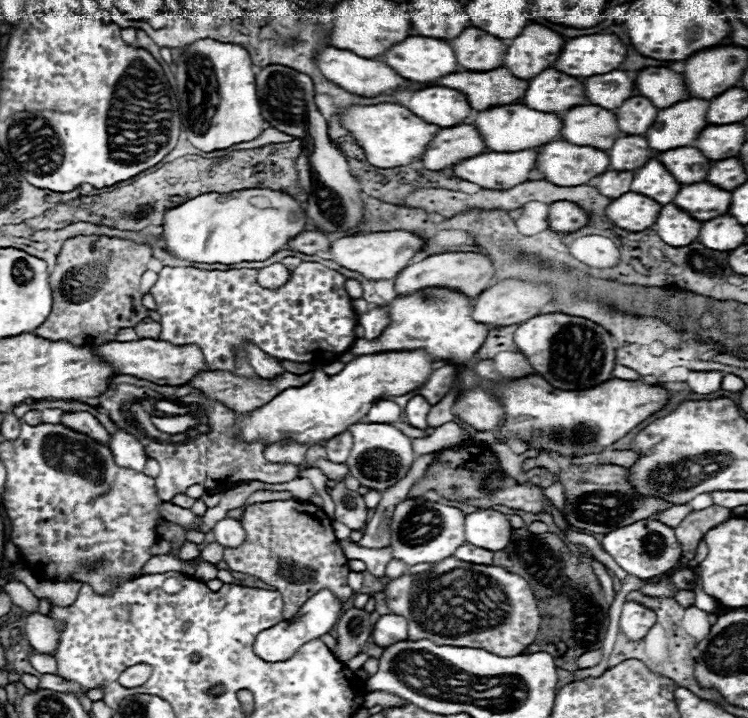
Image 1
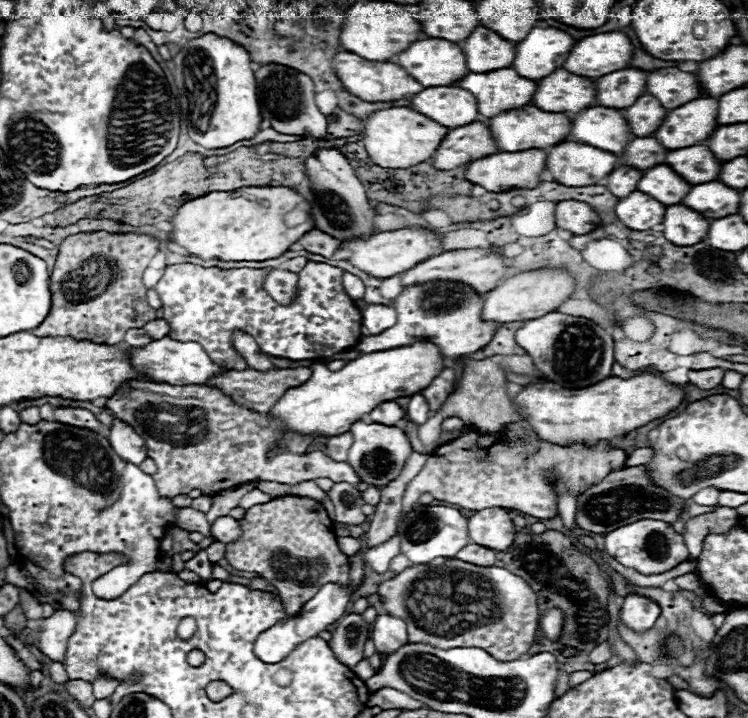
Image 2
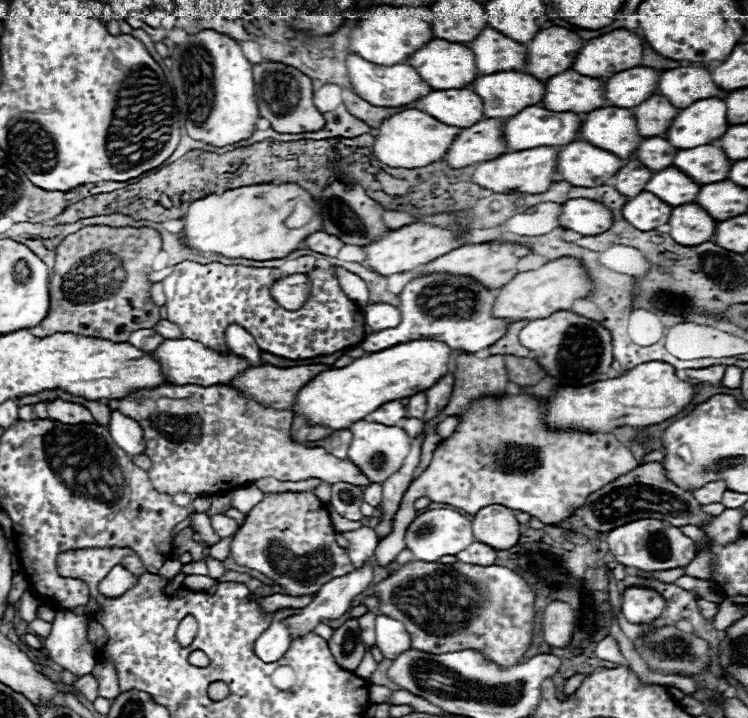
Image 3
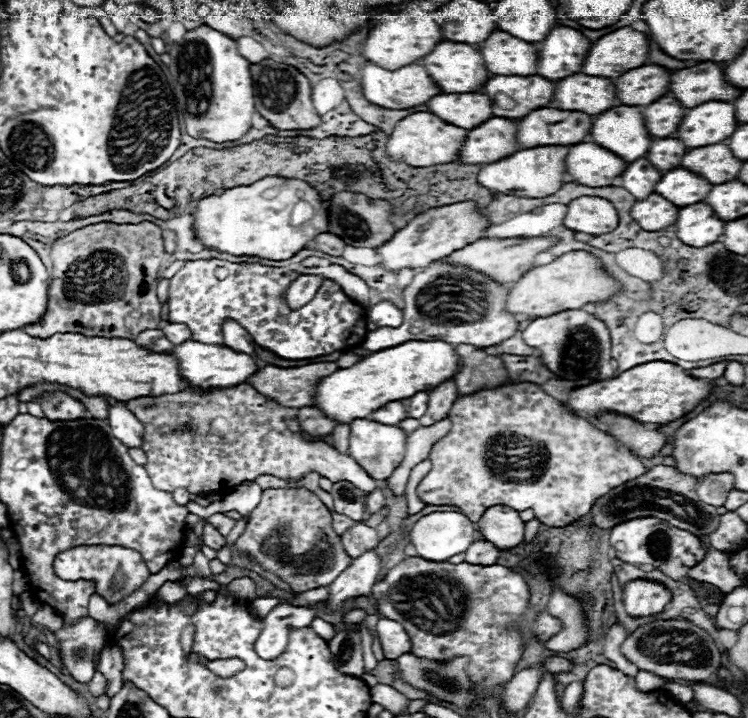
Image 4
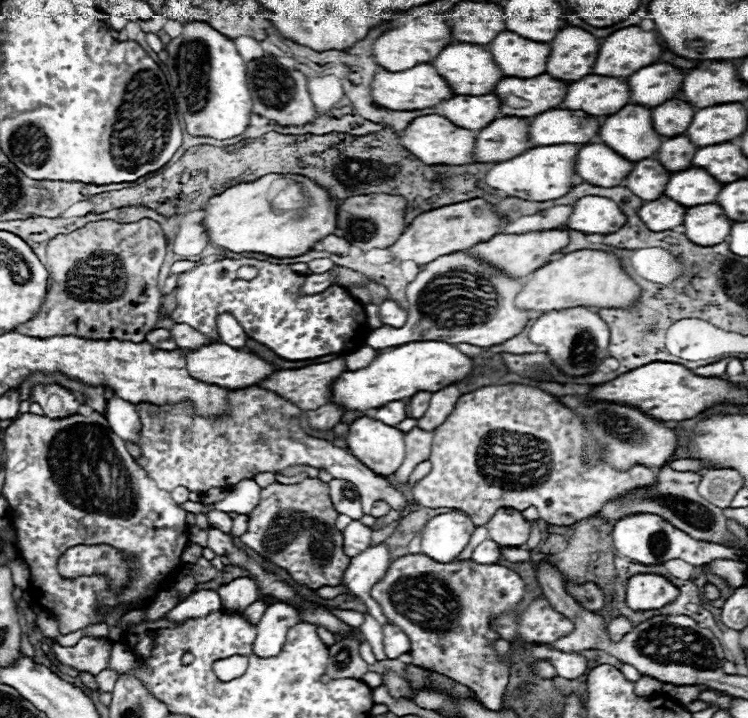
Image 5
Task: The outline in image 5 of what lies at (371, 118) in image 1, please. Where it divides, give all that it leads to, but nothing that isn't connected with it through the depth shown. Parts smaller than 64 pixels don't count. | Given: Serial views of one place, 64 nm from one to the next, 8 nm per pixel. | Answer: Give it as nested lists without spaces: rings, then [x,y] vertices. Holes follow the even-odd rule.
[[[432,114],[432,116],[420,116],[416,118],[400,136],[402,146],[406,146],[418,160],[424,164],[472,164],[474,160],[474,144],[476,144],[474,130],[460,128],[446,120],[444,116]]]

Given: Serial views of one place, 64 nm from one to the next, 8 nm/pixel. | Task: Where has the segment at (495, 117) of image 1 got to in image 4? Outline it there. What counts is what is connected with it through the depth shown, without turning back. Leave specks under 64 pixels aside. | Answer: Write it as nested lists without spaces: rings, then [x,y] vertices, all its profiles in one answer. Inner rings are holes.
[[[540,108],[518,120],[520,148],[534,148],[534,144],[580,144],[592,130],[592,116],[584,112]]]

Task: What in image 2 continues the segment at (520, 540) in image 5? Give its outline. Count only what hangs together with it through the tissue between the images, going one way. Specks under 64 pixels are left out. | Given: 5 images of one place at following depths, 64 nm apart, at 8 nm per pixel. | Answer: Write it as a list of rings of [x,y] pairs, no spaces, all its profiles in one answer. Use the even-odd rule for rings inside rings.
[[[484,508],[468,518],[468,534],[474,544],[504,552],[516,536],[516,526],[506,508]]]

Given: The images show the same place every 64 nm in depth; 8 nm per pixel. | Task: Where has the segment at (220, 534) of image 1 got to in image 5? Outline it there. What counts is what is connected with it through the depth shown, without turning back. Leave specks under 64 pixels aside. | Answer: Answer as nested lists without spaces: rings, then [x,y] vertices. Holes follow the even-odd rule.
[[[210,510],[208,512],[208,522],[212,528],[218,528],[226,534],[230,534],[232,530],[232,518],[226,514],[226,512],[220,512],[220,510]]]

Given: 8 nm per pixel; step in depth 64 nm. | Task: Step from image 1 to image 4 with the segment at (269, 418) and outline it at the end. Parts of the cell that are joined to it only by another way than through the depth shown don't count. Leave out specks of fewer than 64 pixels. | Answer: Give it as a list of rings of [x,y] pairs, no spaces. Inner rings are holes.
[[[410,340],[394,348],[386,348],[380,352],[372,352],[362,362],[354,364],[352,368],[340,368],[332,376],[322,378],[316,390],[316,408],[322,408],[330,418],[334,418],[338,424],[350,424],[356,418],[366,418],[370,412],[382,408],[388,402],[404,400],[414,396],[416,392],[430,392],[438,384],[450,380],[460,370],[460,356],[456,354],[454,346],[444,340]]]

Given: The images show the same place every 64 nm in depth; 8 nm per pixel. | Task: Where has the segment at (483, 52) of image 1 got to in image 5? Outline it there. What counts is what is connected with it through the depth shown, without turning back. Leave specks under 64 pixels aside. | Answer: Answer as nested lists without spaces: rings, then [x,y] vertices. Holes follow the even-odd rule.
[[[500,32],[494,42],[486,46],[496,64],[506,76],[534,78],[546,72],[550,44],[526,40],[514,32]]]

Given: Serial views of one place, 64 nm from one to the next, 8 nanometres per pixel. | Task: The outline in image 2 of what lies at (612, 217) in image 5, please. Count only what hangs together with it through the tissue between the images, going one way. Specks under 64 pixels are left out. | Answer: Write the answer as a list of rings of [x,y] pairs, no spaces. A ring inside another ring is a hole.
[[[580,200],[558,202],[554,216],[556,216],[556,228],[570,230],[572,234],[588,234],[602,224],[600,214],[590,204]]]

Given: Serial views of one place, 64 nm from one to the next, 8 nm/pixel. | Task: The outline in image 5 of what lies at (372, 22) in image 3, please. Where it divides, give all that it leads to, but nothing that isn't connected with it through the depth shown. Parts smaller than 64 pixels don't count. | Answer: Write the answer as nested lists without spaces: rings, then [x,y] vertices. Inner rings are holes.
[[[428,16],[428,18],[412,20],[412,22],[406,22],[398,28],[384,32],[374,44],[374,56],[382,68],[386,68],[390,72],[400,72],[406,68],[414,68],[414,64],[432,62],[452,42],[454,42],[454,38],[452,38],[450,26],[442,18]]]

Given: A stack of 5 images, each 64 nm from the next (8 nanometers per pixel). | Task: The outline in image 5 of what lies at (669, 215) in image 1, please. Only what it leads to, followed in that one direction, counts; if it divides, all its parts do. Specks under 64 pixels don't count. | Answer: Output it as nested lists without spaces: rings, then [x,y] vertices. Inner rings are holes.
[[[702,204],[686,210],[684,228],[684,234],[690,242],[700,246],[714,246],[730,236],[732,220],[722,216],[722,208],[718,208],[718,204]]]

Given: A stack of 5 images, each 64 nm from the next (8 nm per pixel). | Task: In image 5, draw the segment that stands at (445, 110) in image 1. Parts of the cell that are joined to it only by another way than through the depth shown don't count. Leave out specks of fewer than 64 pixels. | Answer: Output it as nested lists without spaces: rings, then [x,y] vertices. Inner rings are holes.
[[[494,94],[486,96],[454,96],[438,106],[440,116],[468,130],[482,130],[490,120],[500,114],[500,98]]]

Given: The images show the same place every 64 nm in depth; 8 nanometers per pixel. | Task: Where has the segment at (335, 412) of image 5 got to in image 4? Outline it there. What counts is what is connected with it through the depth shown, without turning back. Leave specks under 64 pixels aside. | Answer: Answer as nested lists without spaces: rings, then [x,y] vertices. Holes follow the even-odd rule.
[[[300,408],[298,422],[302,432],[308,432],[310,436],[326,436],[334,430],[336,420],[328,418],[322,410],[318,408]]]

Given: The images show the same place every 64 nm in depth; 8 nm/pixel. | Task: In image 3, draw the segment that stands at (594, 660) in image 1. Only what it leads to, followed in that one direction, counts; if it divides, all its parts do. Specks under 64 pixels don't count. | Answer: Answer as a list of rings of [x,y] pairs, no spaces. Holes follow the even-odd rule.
[[[606,636],[606,638],[596,646],[594,654],[596,654],[598,658],[602,658],[602,660],[616,662],[618,666],[626,666],[626,668],[630,668],[628,662],[626,662],[626,658],[622,656],[622,652],[620,652],[620,648],[618,648],[618,642],[616,642],[612,636]]]

